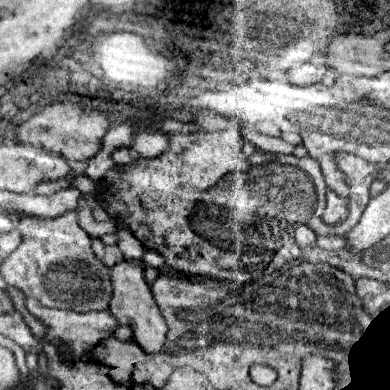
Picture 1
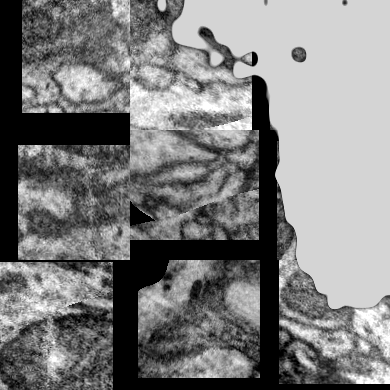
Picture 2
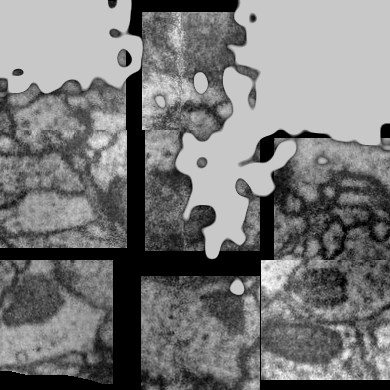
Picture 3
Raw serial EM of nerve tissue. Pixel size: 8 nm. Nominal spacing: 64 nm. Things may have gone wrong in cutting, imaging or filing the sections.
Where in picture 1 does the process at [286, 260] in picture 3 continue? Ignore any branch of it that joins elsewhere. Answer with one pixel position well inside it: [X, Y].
[132, 305]

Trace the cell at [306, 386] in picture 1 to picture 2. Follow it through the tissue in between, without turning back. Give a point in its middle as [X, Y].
[81, 84]

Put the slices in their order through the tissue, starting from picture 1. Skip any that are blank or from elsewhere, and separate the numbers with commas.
1, 2, 3

